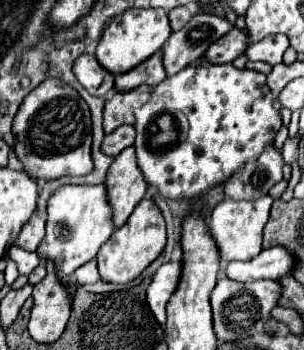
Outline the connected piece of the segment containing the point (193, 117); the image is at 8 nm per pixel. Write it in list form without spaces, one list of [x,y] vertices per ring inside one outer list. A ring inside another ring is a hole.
[[[204,63],[204,65],[188,65],[180,73],[166,77],[160,85],[154,87],[152,97],[146,105],[142,105],[136,111],[136,157],[138,165],[150,185],[158,187],[158,193],[182,201],[182,199],[194,199],[202,195],[204,191],[212,189],[218,183],[224,183],[240,165],[254,161],[268,143],[274,141],[274,135],[282,123],[278,105],[274,97],[270,95],[270,89],[266,85],[266,75],[250,71],[250,69],[236,69],[232,63],[226,65],[214,65],[214,63]],[[162,115],[172,115],[178,127],[178,137],[176,141],[170,143],[154,143],[154,135],[158,133],[156,121]]]

